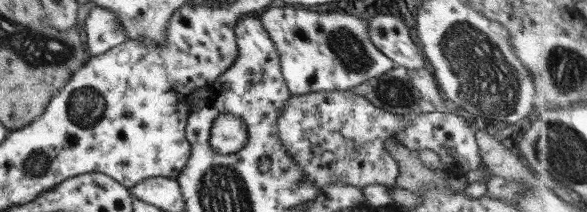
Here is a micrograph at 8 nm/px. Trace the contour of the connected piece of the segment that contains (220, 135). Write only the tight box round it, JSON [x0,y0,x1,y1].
[209,112,248,155]

